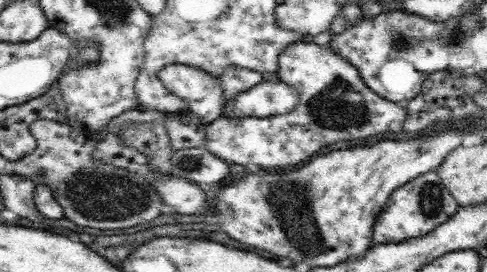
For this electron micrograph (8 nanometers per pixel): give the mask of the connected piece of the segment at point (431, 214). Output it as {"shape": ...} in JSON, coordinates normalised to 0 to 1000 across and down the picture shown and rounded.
{"shape":[[[895,625],[860,643],[809,699],[780,776],[766,835],[766,897],[825,893],[836,879],[864,875],[903,820],[920,813],[943,768],[943,746],[908,673]]]}

